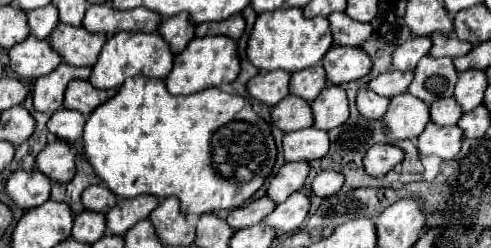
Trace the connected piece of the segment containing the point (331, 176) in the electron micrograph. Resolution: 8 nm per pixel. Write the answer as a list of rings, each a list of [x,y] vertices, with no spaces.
[[[321,171],[321,173],[313,179],[311,191],[313,191],[313,195],[317,195],[317,197],[329,197],[329,195],[337,193],[337,191],[343,187],[343,179],[345,179],[343,173],[337,173],[337,171]]]

